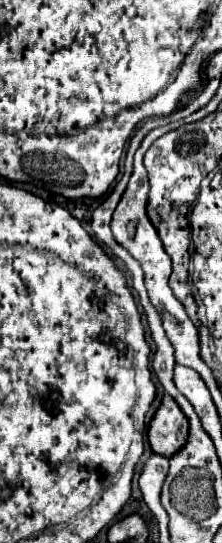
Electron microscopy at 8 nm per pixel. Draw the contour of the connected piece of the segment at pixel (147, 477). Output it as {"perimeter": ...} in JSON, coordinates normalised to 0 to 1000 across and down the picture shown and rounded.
{"perimeter":[[[685,832],[631,873],[631,902],[649,910],[649,924],[667,928],[712,961],[757,961],[757,947],[721,928],[721,899],[748,873],[757,873],[757,843]]]}

